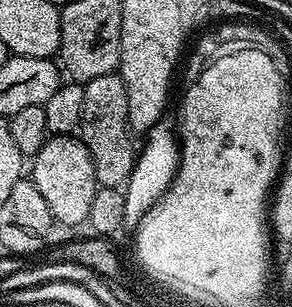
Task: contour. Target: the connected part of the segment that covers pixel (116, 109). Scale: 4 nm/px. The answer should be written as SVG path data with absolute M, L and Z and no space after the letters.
M110 72L101 74L101 78L93 78L83 84L85 106L81 106L81 122L77 135L89 150L89 158L93 158L93 174L98 187L122 189L130 178L137 155L137 144L134 144L133 133L129 126L129 98L123 77Z

